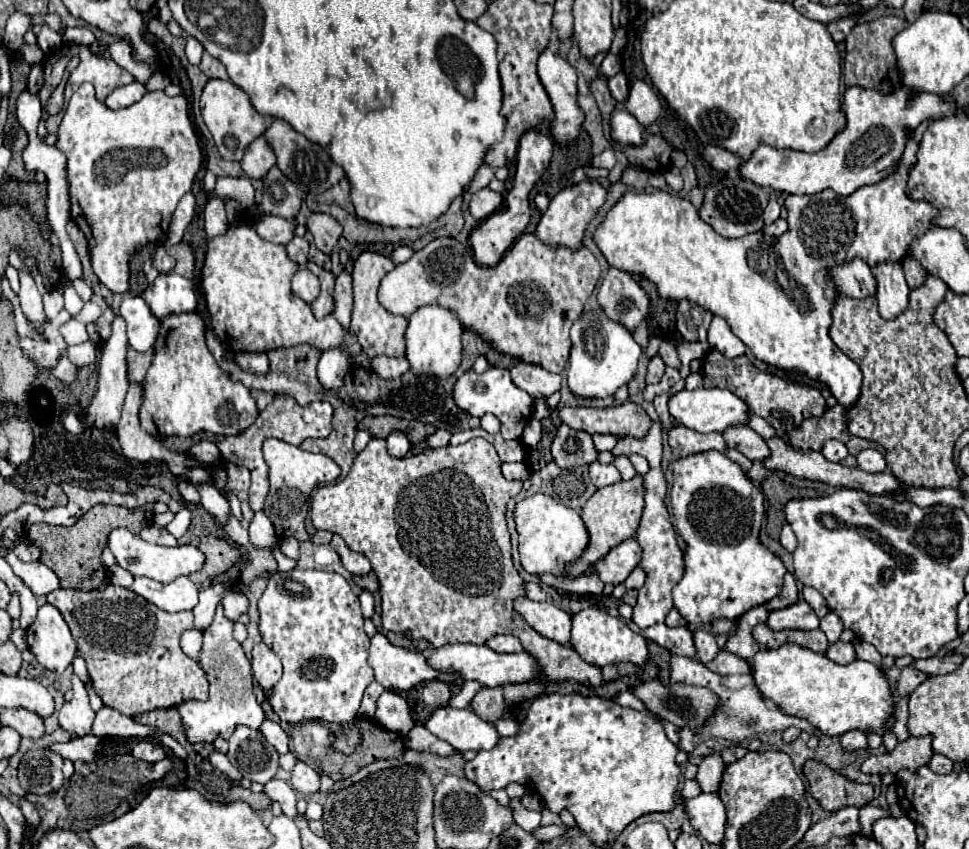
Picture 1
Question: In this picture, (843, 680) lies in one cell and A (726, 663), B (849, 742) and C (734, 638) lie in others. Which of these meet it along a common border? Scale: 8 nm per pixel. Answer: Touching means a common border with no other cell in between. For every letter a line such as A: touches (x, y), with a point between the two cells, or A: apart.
A: touches (749, 665)
B: touches (853, 729)
C: touches (753, 653)

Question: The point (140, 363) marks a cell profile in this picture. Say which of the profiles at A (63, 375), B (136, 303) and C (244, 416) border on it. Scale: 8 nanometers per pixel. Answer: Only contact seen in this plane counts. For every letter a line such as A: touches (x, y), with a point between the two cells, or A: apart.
A: apart
B: touches (137, 351)
C: touches (147, 369)

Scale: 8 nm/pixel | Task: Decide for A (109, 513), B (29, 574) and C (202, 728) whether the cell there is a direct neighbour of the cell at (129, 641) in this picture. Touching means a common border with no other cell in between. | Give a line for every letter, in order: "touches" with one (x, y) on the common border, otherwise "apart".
A: touches (84, 590)
B: touches (53, 590)
C: touches (208, 687)

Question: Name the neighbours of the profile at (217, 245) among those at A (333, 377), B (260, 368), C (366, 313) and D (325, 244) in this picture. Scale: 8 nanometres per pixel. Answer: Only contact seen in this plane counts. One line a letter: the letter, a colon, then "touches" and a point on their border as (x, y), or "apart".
A: touches (342, 351)
B: touches (249, 351)
C: touches (357, 339)
D: apart

